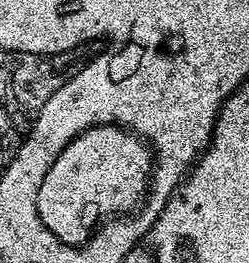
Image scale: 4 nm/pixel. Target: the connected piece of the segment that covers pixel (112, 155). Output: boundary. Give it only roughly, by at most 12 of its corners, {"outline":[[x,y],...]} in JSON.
{"outline":[[115,124],[87,128],[50,166],[38,214],[83,246],[139,209],[153,149]]}

